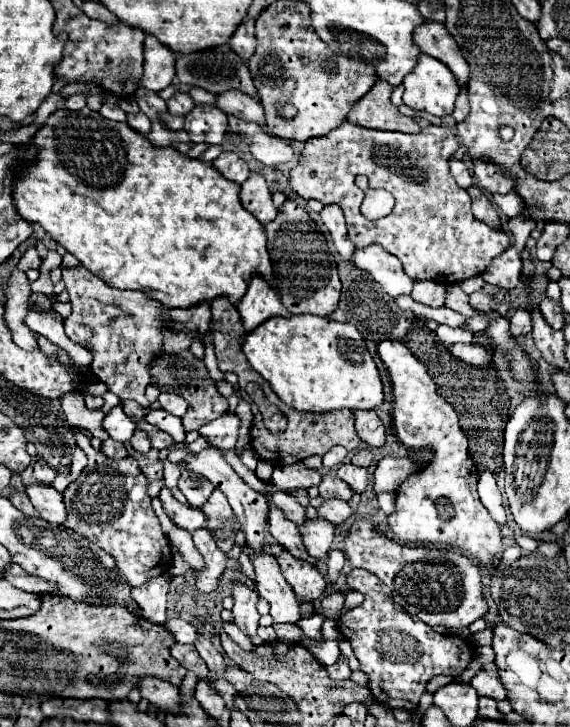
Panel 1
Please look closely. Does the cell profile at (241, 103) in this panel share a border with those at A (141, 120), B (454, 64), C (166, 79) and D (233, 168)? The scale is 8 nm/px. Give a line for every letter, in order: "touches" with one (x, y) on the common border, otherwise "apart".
A: apart
B: apart
C: apart
D: apart

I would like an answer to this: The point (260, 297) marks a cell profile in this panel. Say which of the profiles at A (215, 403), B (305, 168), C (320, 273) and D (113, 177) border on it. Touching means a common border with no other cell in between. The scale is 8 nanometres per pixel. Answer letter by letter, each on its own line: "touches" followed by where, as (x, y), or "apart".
A: apart
B: apart
C: touches (281, 298)
D: touches (248, 284)

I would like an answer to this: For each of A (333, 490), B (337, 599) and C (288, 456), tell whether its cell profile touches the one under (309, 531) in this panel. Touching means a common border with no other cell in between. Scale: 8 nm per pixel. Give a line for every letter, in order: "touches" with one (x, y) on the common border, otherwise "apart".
A: apart
B: apart
C: apart

